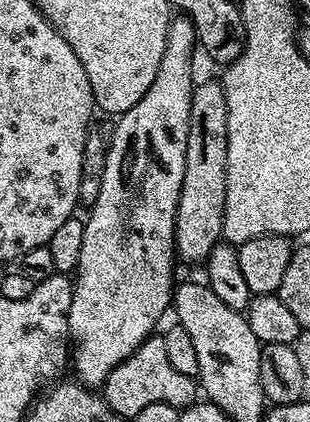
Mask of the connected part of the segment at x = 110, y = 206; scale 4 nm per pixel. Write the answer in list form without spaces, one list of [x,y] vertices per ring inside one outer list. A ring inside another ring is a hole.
[[[185,17],[171,18],[168,25],[168,37],[164,45],[164,57],[160,57],[160,69],[156,69],[156,81],[152,81],[152,85],[148,85],[148,93],[144,93],[144,97],[140,97],[140,101],[136,101],[136,105],[132,105],[132,109],[128,109],[123,115],[117,116],[115,123],[118,124],[115,125],[114,132],[109,132],[108,135],[104,181],[100,181],[100,197],[96,197],[96,205],[89,207],[87,215],[90,216],[85,216],[84,219],[84,242],[80,245],[80,261],[77,272],[72,279],[74,296],[72,297],[72,309],[68,313],[70,342],[72,344],[72,371],[74,367],[75,373],[78,374],[75,375],[77,382],[81,383],[83,387],[101,388],[108,377],[108,373],[112,373],[112,369],[116,369],[116,365],[120,365],[120,361],[124,361],[132,353],[136,353],[136,349],[140,349],[142,342],[155,334],[157,327],[154,326],[161,321],[162,314],[165,311],[167,314],[171,310],[174,302],[176,286],[176,278],[174,279],[174,263],[176,264],[174,222],[180,201],[180,189],[184,185],[184,157],[188,153],[188,113],[190,112],[192,93],[196,86],[193,67],[197,41],[198,38],[190,19]]]

